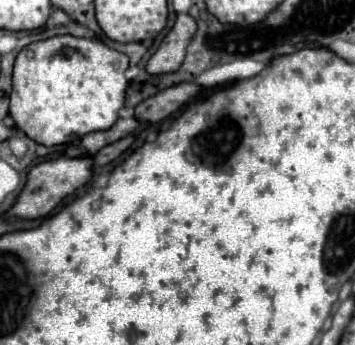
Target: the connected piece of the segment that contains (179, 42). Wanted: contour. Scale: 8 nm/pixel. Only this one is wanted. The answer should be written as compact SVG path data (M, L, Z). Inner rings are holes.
M180 13L174 27L170 29L170 33L166 35L166 39L160 43L158 51L150 57L146 71L152 75L160 75L160 73L174 73L178 71L178 67L184 61L186 55L186 47L190 45L194 33L196 33L196 21L186 15Z

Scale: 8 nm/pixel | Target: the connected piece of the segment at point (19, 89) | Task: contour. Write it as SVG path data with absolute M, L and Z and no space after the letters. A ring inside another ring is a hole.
M72 35L52 37L46 41L36 41L24 47L14 63L12 75L12 95L10 95L10 115L30 139L40 145L60 145L76 141L88 133L110 129L118 121L118 111L124 107L128 81L124 77L128 69L128 57L120 51L106 47L104 43L92 39L80 39Z

